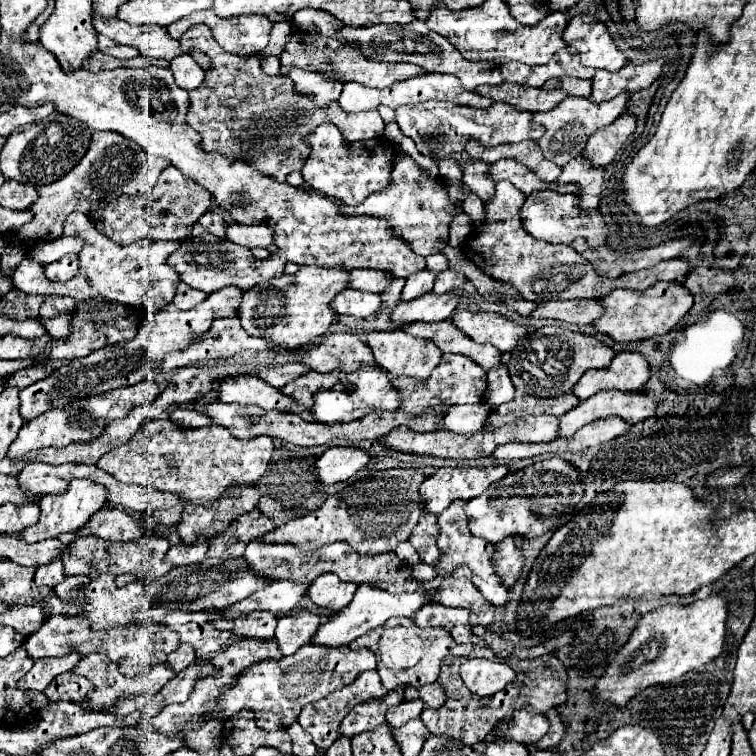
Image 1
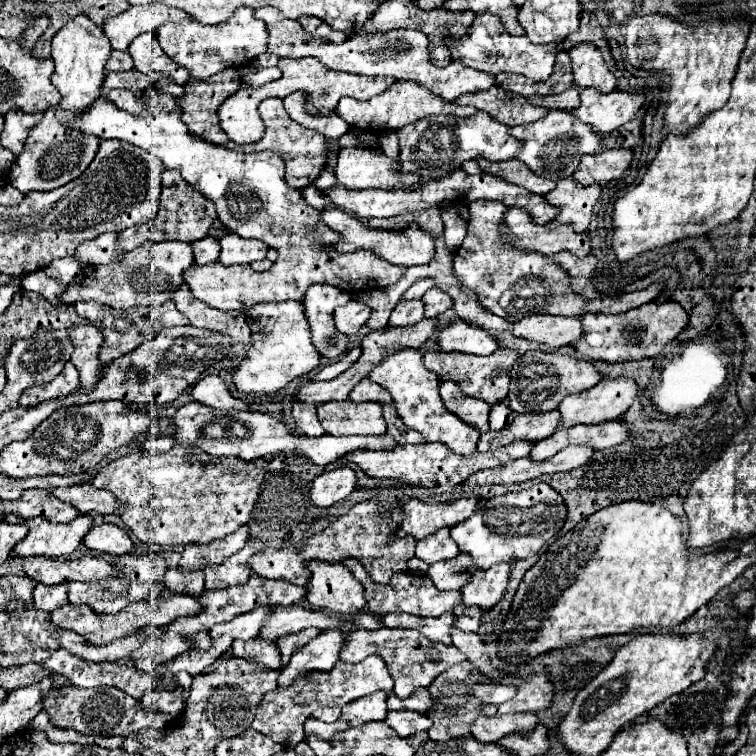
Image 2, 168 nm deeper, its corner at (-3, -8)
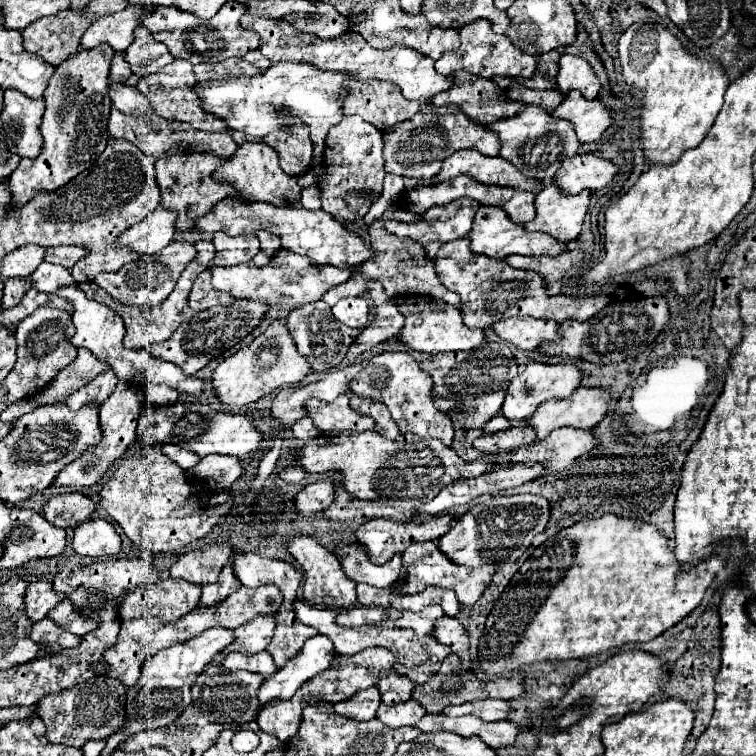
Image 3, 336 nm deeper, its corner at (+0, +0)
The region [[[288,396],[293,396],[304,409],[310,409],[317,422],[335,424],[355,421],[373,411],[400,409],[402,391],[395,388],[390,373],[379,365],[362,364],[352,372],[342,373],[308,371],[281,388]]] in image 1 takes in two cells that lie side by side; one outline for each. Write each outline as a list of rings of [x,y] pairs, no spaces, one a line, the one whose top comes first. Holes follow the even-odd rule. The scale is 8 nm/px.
[[[362,364],[352,372],[341,372],[339,380],[333,387],[315,392],[310,412],[317,422],[326,424],[351,422],[380,409],[390,411],[400,409],[402,399],[402,391],[393,386],[390,373],[379,365]]]
[[[333,370],[332,372],[315,372],[308,371],[306,374],[295,378],[295,380],[287,383],[281,388],[288,396],[293,396],[304,409],[311,409],[313,405],[312,397],[315,392],[321,389],[328,389],[333,387],[339,380],[341,371]]]

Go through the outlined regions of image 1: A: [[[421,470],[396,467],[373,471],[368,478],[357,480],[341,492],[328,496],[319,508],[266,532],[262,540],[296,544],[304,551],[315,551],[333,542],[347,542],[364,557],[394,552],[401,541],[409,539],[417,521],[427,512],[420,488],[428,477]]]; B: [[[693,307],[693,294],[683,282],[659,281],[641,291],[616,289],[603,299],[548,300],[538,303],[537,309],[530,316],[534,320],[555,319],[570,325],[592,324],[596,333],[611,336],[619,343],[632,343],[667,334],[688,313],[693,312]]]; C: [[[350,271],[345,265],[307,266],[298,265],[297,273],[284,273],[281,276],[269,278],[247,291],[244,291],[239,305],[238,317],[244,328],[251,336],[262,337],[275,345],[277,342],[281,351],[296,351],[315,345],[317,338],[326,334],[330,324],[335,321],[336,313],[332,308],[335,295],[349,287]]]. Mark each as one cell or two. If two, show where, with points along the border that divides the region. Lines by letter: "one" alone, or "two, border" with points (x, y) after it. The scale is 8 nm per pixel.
A: one
B: two, border (602, 299), (601, 303), (604, 312), (592, 325)
C: one

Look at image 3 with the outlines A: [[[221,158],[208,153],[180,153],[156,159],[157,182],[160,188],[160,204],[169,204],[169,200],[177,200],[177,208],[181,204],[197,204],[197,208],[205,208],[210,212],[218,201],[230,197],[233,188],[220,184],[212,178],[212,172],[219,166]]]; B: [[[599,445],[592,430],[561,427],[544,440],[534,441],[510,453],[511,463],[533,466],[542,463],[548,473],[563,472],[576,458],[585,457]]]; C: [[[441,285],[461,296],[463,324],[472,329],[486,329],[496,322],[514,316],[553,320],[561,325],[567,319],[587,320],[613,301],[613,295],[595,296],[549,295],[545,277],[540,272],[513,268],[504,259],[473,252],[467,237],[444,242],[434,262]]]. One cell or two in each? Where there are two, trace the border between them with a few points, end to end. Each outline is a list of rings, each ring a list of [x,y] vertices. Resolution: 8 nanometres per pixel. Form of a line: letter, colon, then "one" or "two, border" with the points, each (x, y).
A: one
B: one
C: one

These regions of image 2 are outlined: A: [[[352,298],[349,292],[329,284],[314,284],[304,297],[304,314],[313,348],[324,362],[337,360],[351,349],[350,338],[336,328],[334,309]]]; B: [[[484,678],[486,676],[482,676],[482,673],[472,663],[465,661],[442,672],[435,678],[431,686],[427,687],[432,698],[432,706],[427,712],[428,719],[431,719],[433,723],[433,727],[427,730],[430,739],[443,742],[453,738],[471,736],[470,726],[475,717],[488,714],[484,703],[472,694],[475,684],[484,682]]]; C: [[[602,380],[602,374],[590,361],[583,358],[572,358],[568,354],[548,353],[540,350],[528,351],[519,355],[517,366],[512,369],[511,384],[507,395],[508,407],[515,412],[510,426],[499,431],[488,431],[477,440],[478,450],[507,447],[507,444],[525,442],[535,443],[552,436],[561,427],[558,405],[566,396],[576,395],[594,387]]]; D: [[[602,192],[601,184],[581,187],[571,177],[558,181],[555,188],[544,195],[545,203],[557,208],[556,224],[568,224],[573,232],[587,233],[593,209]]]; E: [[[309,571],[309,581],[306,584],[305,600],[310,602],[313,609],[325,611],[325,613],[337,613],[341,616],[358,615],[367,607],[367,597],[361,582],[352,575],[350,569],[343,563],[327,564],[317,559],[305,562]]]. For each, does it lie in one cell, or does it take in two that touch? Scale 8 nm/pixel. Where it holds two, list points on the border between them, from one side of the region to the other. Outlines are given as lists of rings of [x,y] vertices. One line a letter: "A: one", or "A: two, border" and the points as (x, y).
A: one
B: one
C: two, border (556, 410), (551, 409), (544, 413), (535, 411), (515, 413)
D: one
E: one

